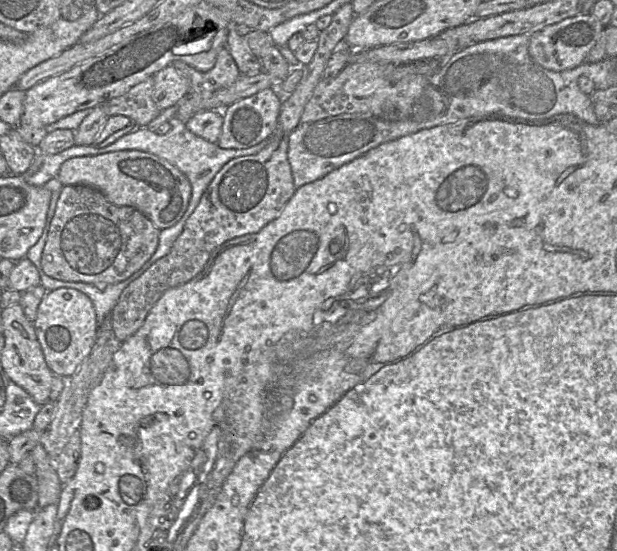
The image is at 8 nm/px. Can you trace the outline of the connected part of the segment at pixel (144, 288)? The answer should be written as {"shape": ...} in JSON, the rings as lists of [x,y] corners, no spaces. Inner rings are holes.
{"shape":[[[170,252],[132,281],[121,293],[111,313],[111,328],[115,337],[124,342],[143,325],[148,313],[167,290],[176,288],[195,278],[209,260],[209,252],[176,254]]]}

